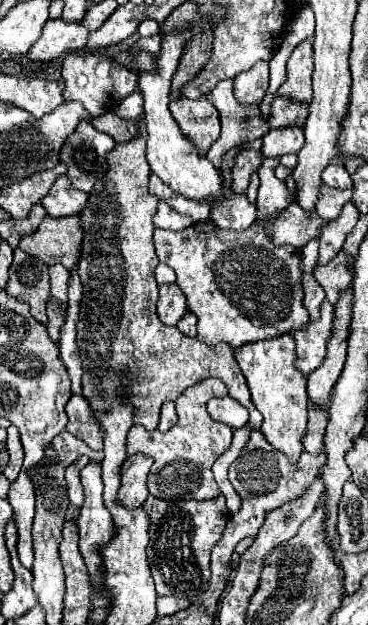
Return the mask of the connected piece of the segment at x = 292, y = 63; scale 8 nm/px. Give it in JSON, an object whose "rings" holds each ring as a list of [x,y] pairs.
{"rings":[[[302,42],[296,46],[288,60],[286,82],[278,88],[276,96],[286,96],[294,102],[308,104],[312,98],[312,42]]]}

